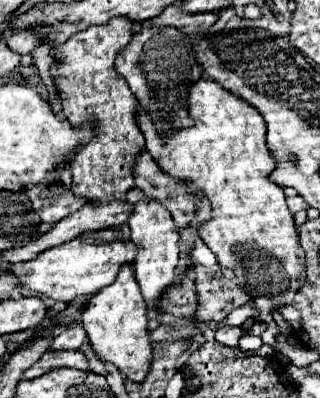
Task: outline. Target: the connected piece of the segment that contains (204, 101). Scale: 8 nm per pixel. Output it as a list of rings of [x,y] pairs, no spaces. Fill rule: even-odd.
[[[200,80],[194,84],[194,90],[190,90],[188,106],[190,116],[194,118],[194,126],[172,134],[166,144],[160,140],[154,124],[150,122],[150,118],[146,118],[146,114],[142,114],[140,108],[138,124],[142,134],[146,136],[146,148],[166,174],[192,180],[194,186],[198,186],[208,196],[212,204],[212,218],[206,226],[202,226],[202,240],[216,254],[222,268],[232,270],[238,280],[246,282],[244,290],[246,294],[250,294],[252,304],[258,308],[260,320],[272,324],[272,312],[278,308],[278,304],[290,304],[304,282],[304,250],[298,240],[294,218],[286,204],[284,188],[270,180],[274,158],[266,146],[264,118],[248,102],[226,92],[212,80]]]

